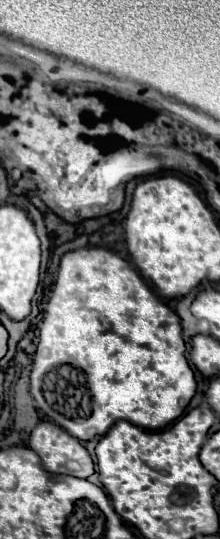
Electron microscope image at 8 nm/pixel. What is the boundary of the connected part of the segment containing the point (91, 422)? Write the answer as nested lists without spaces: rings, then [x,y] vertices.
[[[80,248],[74,252],[68,252],[62,256],[60,262],[60,270],[58,270],[58,278],[56,278],[56,286],[52,290],[52,296],[48,300],[48,308],[46,308],[46,316],[44,316],[44,324],[40,328],[40,336],[38,336],[38,346],[36,346],[36,354],[34,354],[34,364],[32,364],[32,374],[30,374],[30,394],[34,396],[38,408],[58,426],[62,426],[64,430],[68,430],[74,438],[78,440],[92,440],[96,436],[104,436],[110,426],[116,420],[128,420],[136,426],[142,426],[146,430],[160,430],[166,428],[170,422],[174,422],[176,418],[182,416],[182,412],[186,410],[186,406],[190,404],[194,392],[196,392],[196,380],[194,380],[194,372],[188,366],[188,360],[184,356],[186,346],[182,340],[182,326],[180,326],[180,318],[176,316],[174,310],[170,310],[140,278],[140,274],[126,262],[122,260],[118,254],[104,250],[104,248]]]

